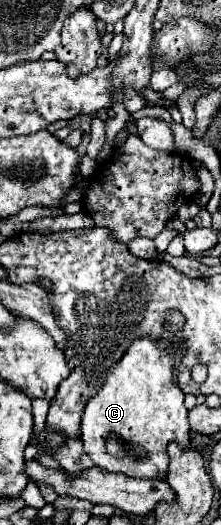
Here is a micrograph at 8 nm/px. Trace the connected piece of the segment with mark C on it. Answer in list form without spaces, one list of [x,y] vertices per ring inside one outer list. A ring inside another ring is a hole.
[[[139,338],[129,346],[127,356],[119,360],[119,366],[111,370],[105,386],[87,404],[81,422],[83,450],[95,466],[107,472],[123,472],[133,478],[165,480],[169,466],[167,444],[177,442],[179,448],[187,448],[189,444],[189,420],[183,404],[185,394],[175,378],[175,370],[179,366],[179,362],[173,360],[175,354],[179,354],[179,348],[161,346],[161,342],[155,342],[153,338]],[[109,436],[131,446],[141,446],[147,456],[111,456],[105,448]]]

